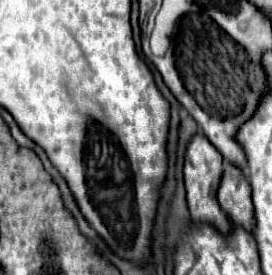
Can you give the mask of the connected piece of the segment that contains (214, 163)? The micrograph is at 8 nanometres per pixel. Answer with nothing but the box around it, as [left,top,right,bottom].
[184,133,228,233]

